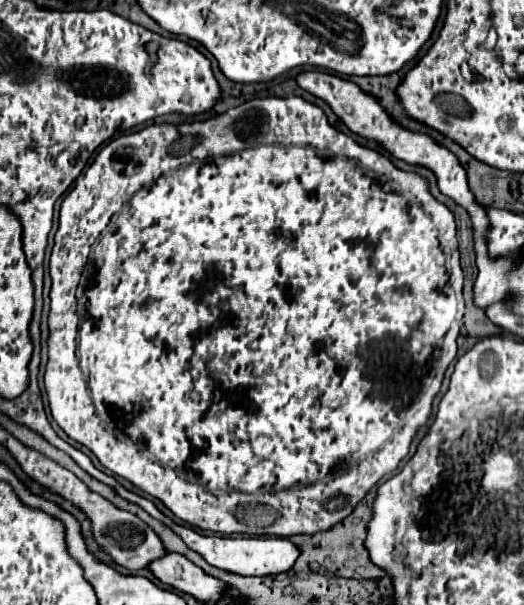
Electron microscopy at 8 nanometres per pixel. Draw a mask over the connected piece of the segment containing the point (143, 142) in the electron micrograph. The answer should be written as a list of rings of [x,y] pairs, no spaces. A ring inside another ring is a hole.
[[[259,97],[241,103],[225,111],[223,115],[209,117],[205,121],[193,123],[159,123],[149,125],[137,133],[121,135],[113,139],[107,147],[99,151],[95,161],[83,169],[81,177],[75,181],[75,187],[61,203],[59,229],[55,233],[55,245],[49,263],[51,273],[51,311],[49,311],[49,363],[45,369],[45,389],[49,395],[51,415],[57,425],[77,443],[85,445],[103,467],[113,471],[115,475],[131,481],[137,489],[161,499],[169,511],[185,523],[199,527],[203,531],[215,531],[223,535],[231,533],[247,533],[247,535],[277,535],[291,537],[299,533],[317,533],[333,527],[333,523],[341,523],[349,511],[365,497],[365,493],[385,475],[397,469],[399,461],[409,453],[409,445],[421,425],[427,423],[433,399],[441,389],[441,381],[448,368],[457,356],[457,338],[459,336],[461,319],[465,313],[465,303],[462,295],[464,273],[460,264],[460,253],[457,237],[455,237],[455,219],[453,213],[439,201],[435,201],[427,189],[427,183],[417,173],[399,171],[387,157],[381,153],[361,147],[349,135],[337,131],[327,123],[325,113],[307,103],[301,97]],[[399,381],[401,381],[401,423],[399,423]]]

